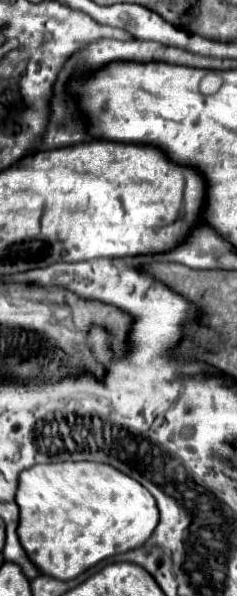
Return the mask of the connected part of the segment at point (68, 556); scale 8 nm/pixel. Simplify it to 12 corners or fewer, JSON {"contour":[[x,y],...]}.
{"contour":[[95,460],[19,476],[19,540],[71,580],[159,524],[137,480]]}

